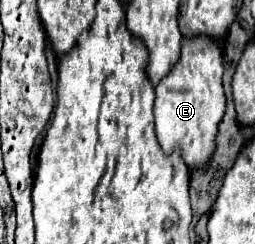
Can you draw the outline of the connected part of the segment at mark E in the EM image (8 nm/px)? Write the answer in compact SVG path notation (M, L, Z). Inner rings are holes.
M199 36L195 40L183 40L183 52L179 62L155 88L155 128L157 128L159 146L165 154L177 152L183 158L183 162L189 166L189 170L203 170L209 166L209 160L213 158L217 128L225 114L225 90L221 78L223 78L221 46L217 46L213 40L205 36Z

